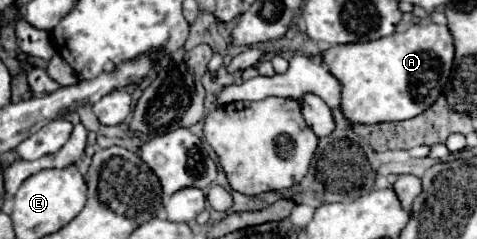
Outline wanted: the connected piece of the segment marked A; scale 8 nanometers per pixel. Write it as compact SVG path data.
M415 24L405 32L395 32L365 44L339 44L323 52L329 72L341 82L341 112L353 124L379 124L409 120L425 112L443 92L453 64L453 38L447 26Z

